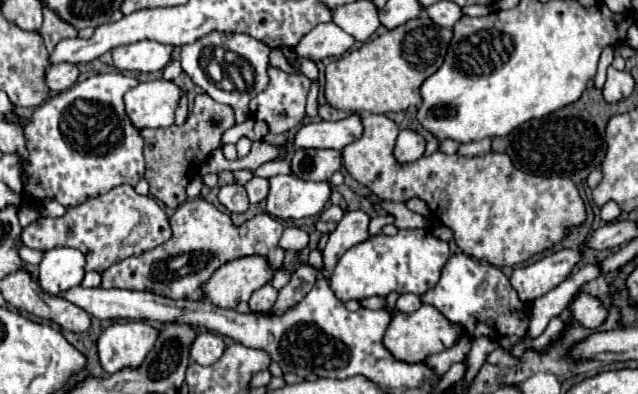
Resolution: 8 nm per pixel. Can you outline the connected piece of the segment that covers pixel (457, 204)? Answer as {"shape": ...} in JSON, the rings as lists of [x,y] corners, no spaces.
{"shape":[[[362,115],[364,133],[360,141],[354,141],[352,145],[342,149],[344,167],[346,171],[362,185],[370,187],[380,199],[394,201],[394,203],[406,203],[412,197],[420,197],[428,203],[432,215],[436,207],[436,217],[440,223],[444,223],[454,233],[456,245],[462,249],[464,255],[488,261],[490,265],[504,267],[504,265],[518,265],[532,255],[538,255],[556,243],[564,241],[572,227],[580,227],[586,221],[586,207],[578,193],[578,187],[574,181],[566,177],[538,177],[518,171],[510,157],[506,153],[488,153],[484,157],[460,157],[460,155],[444,155],[440,151],[434,151],[430,157],[420,157],[416,163],[400,165],[392,157],[394,143],[398,137],[398,125],[388,119],[386,115]]]}

